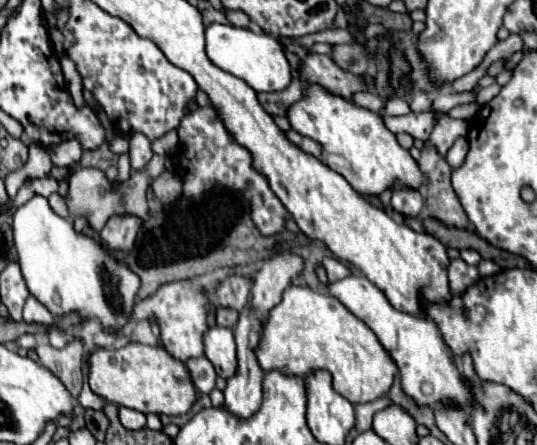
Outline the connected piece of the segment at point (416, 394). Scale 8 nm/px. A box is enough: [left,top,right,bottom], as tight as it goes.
[316,263,472,411]

